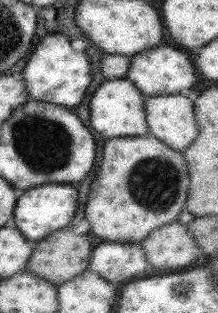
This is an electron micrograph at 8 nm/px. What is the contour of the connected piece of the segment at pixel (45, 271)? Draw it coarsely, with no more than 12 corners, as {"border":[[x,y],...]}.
{"border":[[65,229],[33,244],[25,272],[58,287],[88,270],[85,236]]}

